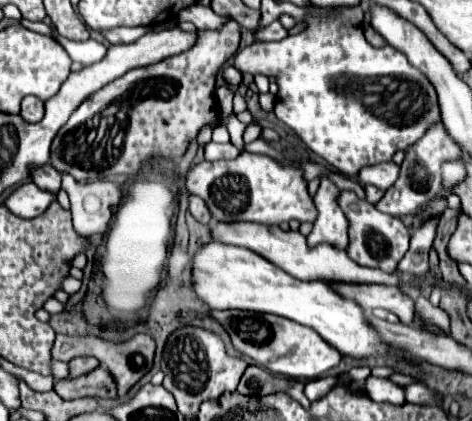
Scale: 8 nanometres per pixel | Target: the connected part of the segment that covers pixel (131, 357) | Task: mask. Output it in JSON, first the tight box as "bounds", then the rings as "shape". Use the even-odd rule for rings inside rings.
{"bounds":[52,334,156,398],"shape":[[[58,334],[54,340],[54,348],[52,348],[52,356],[54,360],[72,360],[76,356],[94,356],[98,358],[98,362],[114,376],[116,384],[118,384],[118,396],[124,398],[128,394],[128,390],[144,376],[150,372],[152,362],[154,362],[154,352],[156,352],[156,342],[152,340],[152,336],[148,334],[136,334],[134,338],[130,338],[128,342],[106,342],[102,338],[76,338],[76,336],[66,336],[66,334]]]}

